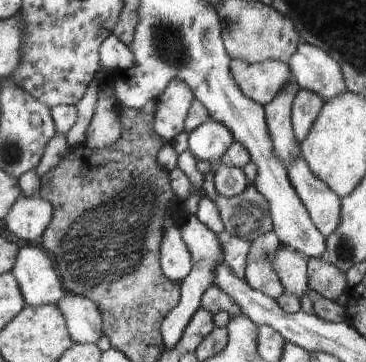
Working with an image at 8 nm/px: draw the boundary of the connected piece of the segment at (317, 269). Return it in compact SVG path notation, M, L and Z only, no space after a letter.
M321 258L306 259L307 288L328 300L341 301L347 291L345 273Z

